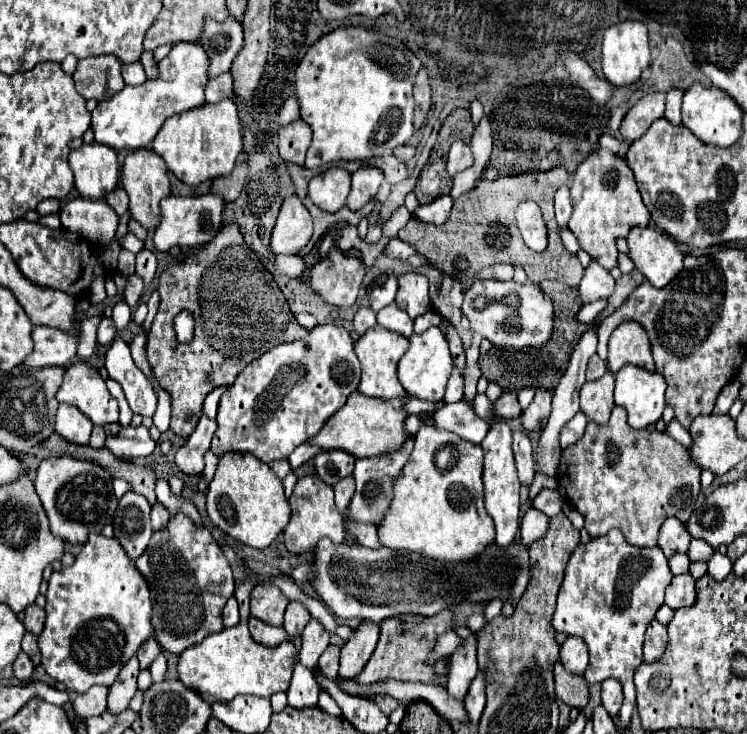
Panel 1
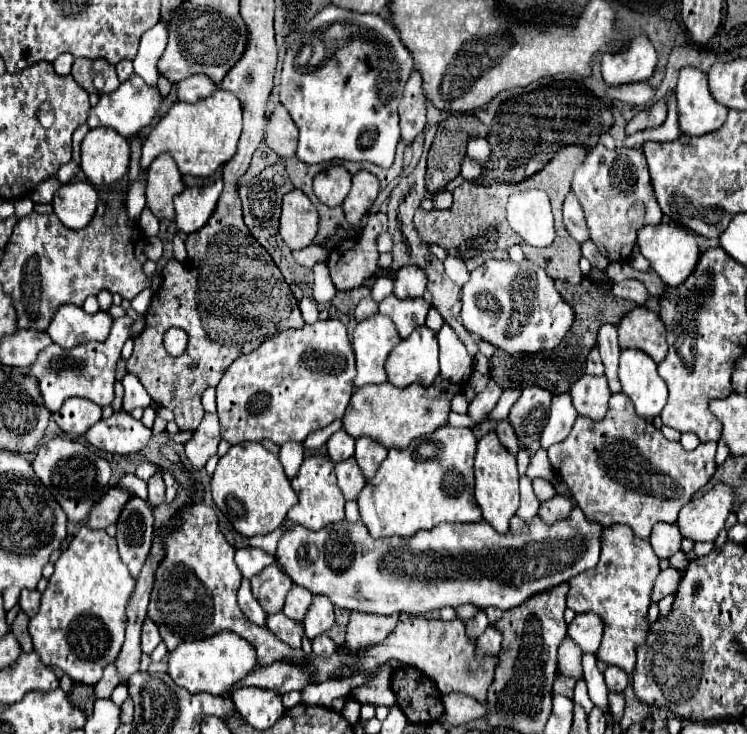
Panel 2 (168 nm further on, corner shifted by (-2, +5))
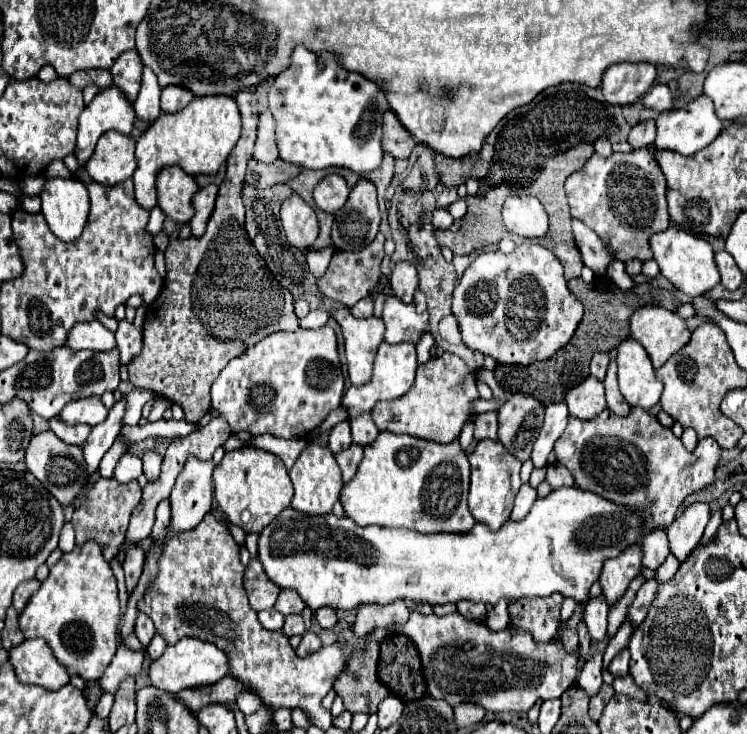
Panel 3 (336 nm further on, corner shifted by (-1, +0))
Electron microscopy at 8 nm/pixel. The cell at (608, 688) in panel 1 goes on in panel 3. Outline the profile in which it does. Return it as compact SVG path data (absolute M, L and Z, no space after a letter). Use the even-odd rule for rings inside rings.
M627 647L613 657L613 661L609 665L609 671L613 673L613 677L625 677L629 673L629 659L631 659L631 655L629 655Z

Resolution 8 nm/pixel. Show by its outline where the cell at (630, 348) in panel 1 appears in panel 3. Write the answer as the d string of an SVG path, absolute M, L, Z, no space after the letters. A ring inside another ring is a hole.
M645 305L631 315L631 337L645 347L653 367L659 369L675 351L689 343L691 329L677 313L665 307Z

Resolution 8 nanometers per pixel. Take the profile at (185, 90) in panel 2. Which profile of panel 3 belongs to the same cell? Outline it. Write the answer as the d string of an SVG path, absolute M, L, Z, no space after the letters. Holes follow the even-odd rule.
M169 85L161 89L161 111L175 113L185 105L189 105L191 99L193 99L191 91L185 91L183 87L177 87L177 85Z

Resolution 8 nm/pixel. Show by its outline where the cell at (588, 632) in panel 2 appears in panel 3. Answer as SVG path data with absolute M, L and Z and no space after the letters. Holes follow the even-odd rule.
M603 595L589 599L587 607L585 607L585 623L589 629L591 639L601 641L607 635L607 613L609 613L609 603L605 599L601 599Z

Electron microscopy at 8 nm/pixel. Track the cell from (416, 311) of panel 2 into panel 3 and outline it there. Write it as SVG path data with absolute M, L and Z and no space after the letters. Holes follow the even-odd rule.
M395 295L387 297L383 309L383 323L385 323L385 341L387 343L413 343L421 339L423 333L429 329L427 313L417 313L413 303L403 303Z

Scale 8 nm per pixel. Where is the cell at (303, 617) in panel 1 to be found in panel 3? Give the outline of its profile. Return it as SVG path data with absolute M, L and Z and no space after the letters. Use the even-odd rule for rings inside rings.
M281 589L275 603L277 611L281 611L283 615L295 615L295 613L301 613L303 607L305 607L303 599L293 589Z

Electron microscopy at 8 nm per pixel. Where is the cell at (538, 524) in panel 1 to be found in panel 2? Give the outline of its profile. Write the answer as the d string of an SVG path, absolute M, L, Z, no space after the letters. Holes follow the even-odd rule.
M526 476L520 478L520 508L518 508L516 516L528 522L530 518L534 518L538 514L538 508L540 508L540 502L532 492L532 482Z

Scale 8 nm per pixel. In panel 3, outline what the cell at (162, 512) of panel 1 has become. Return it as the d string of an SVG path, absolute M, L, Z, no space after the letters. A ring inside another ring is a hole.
M157 447L145 449L145 453L143 453L143 471L145 471L149 481L157 479L157 475L161 473L161 461L163 461L163 455L159 453Z

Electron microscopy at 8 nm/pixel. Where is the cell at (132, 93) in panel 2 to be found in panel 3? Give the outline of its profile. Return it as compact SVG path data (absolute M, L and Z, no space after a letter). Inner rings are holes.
M117 87L103 89L79 115L79 131L77 131L77 147L75 157L83 167L87 159L93 155L97 139L105 131L131 133L135 123L133 105L117 91Z

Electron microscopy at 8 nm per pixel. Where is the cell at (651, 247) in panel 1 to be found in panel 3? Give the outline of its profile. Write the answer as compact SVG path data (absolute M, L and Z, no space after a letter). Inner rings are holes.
M671 225L667 231L655 233L651 237L651 249L653 249L655 261L661 267L661 273L667 279L673 279L673 283L677 283L677 287L681 287L681 291L691 297L703 295L705 291L713 289L721 281L719 269L713 259L713 255L715 255L713 247L705 239L687 233L679 225Z

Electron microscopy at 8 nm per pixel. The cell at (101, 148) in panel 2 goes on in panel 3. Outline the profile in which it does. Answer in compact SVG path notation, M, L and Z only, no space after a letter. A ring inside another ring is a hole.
M107 131L97 141L91 159L85 165L89 177L101 185L117 185L137 169L135 139L119 131Z

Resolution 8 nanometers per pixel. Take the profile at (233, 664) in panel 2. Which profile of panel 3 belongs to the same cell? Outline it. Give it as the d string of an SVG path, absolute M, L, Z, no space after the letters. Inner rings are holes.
M185 637L175 645L167 645L163 655L149 663L147 673L149 673L149 681L153 687L169 691L169 693L177 693L189 687L211 685L223 679L227 675L227 659L223 651L213 647L213 643L201 641L195 637Z

